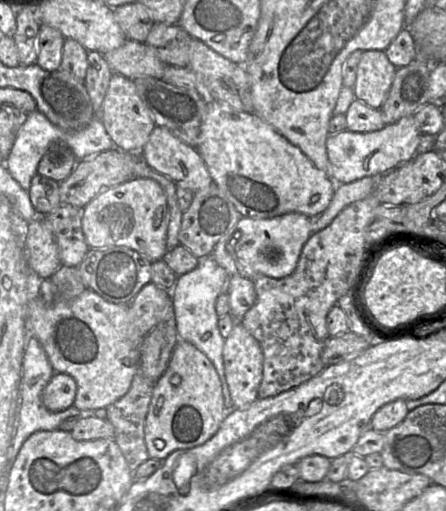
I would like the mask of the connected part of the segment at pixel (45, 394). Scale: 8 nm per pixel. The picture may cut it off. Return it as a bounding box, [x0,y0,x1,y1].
[41,373,77,412]

